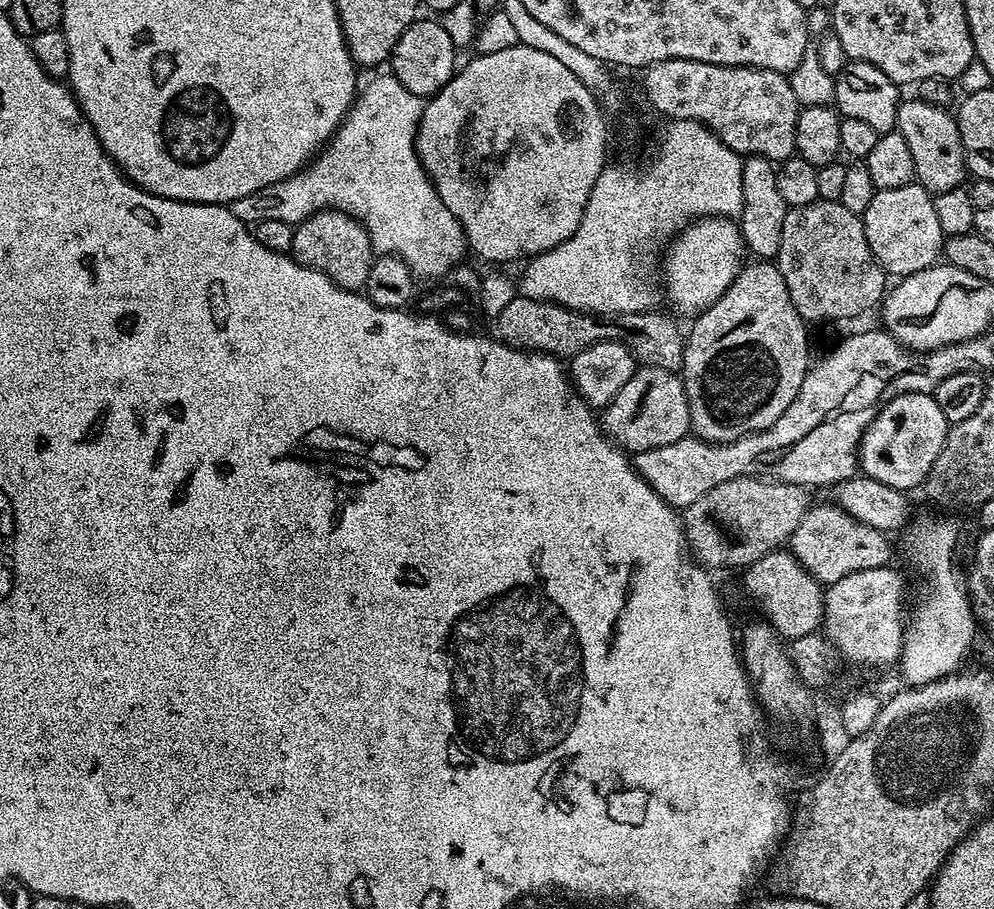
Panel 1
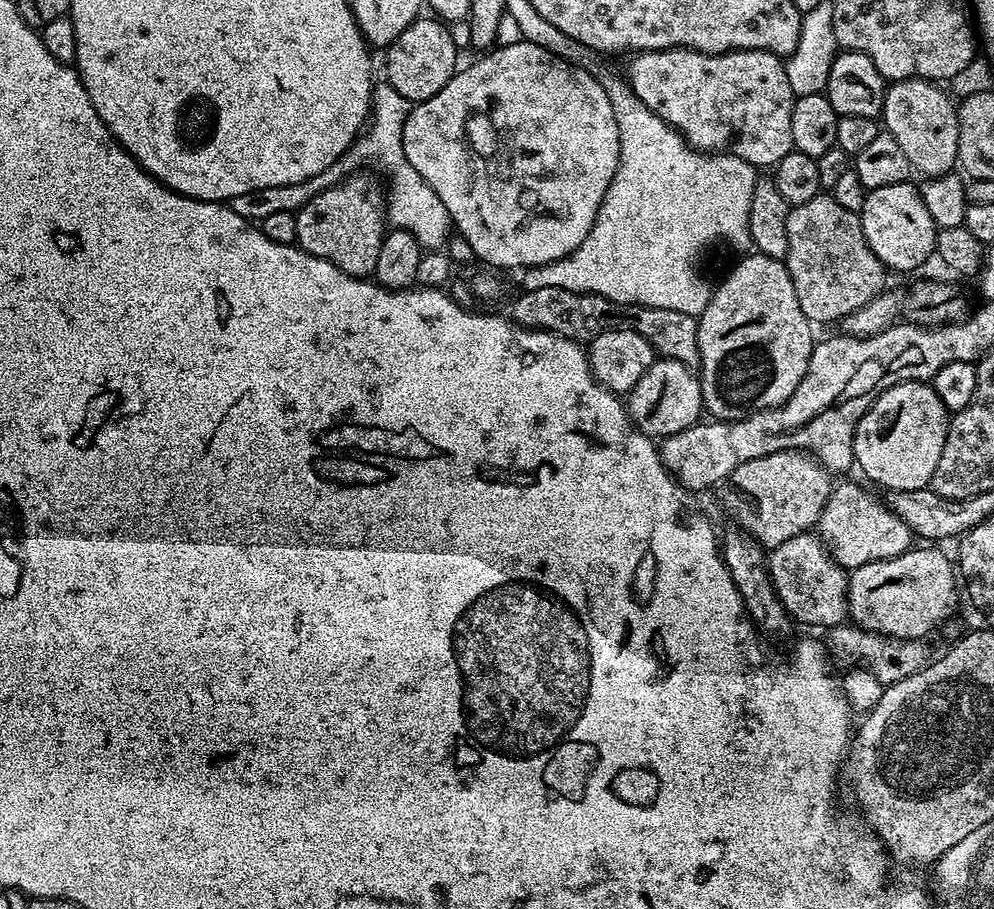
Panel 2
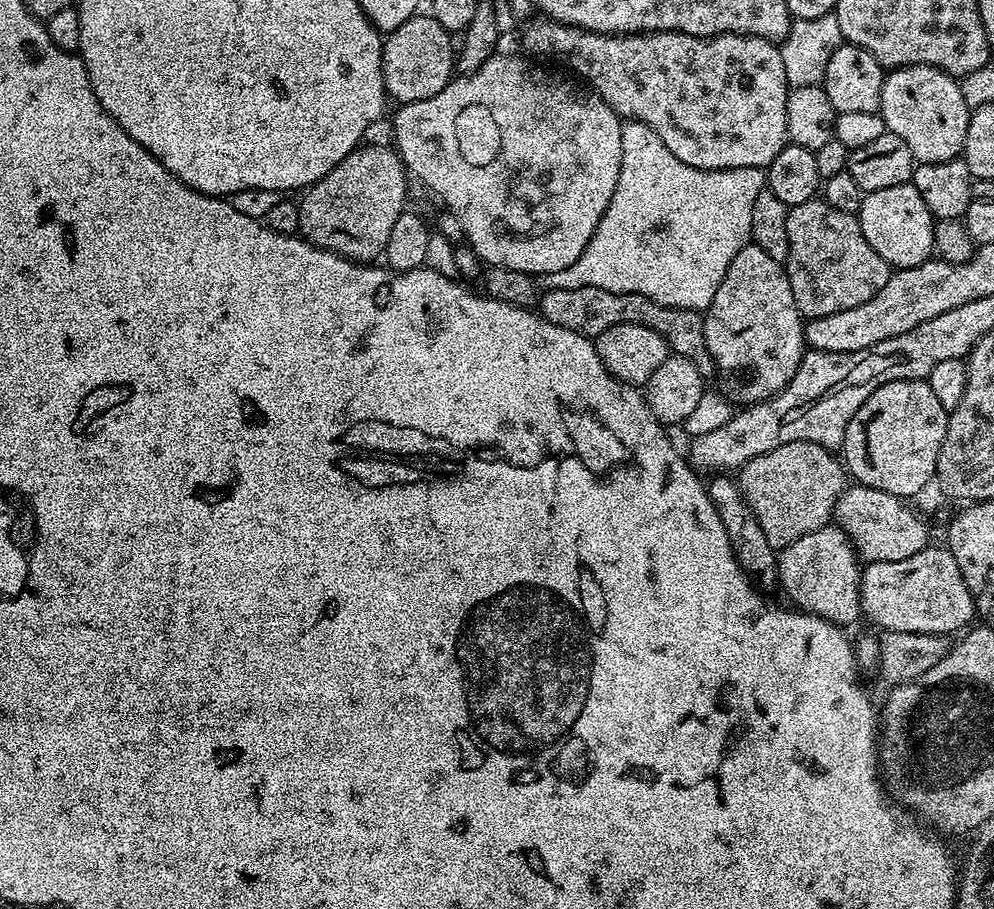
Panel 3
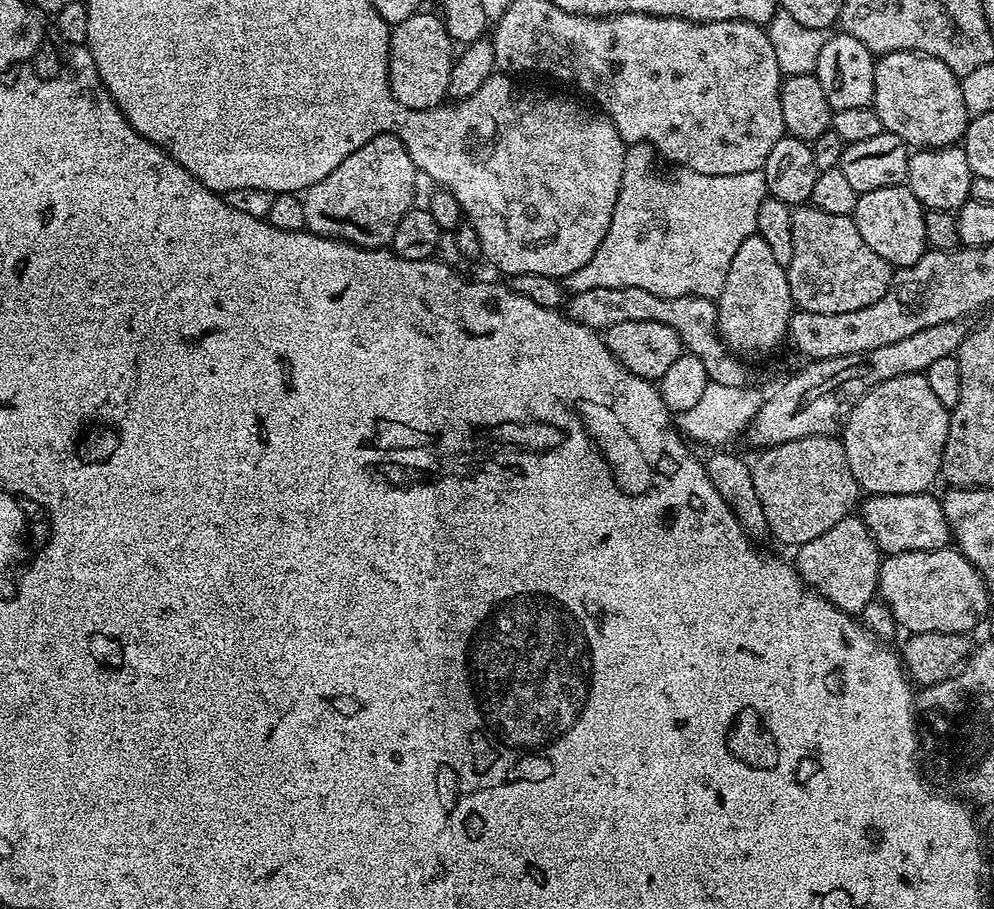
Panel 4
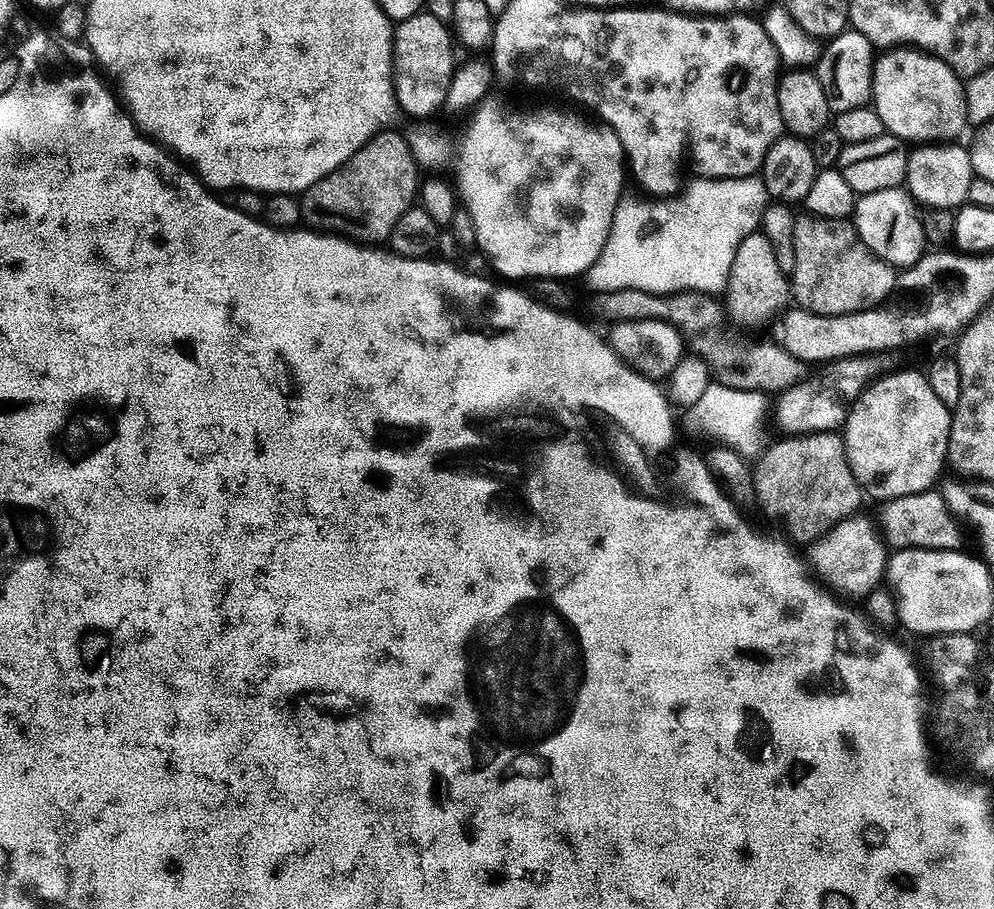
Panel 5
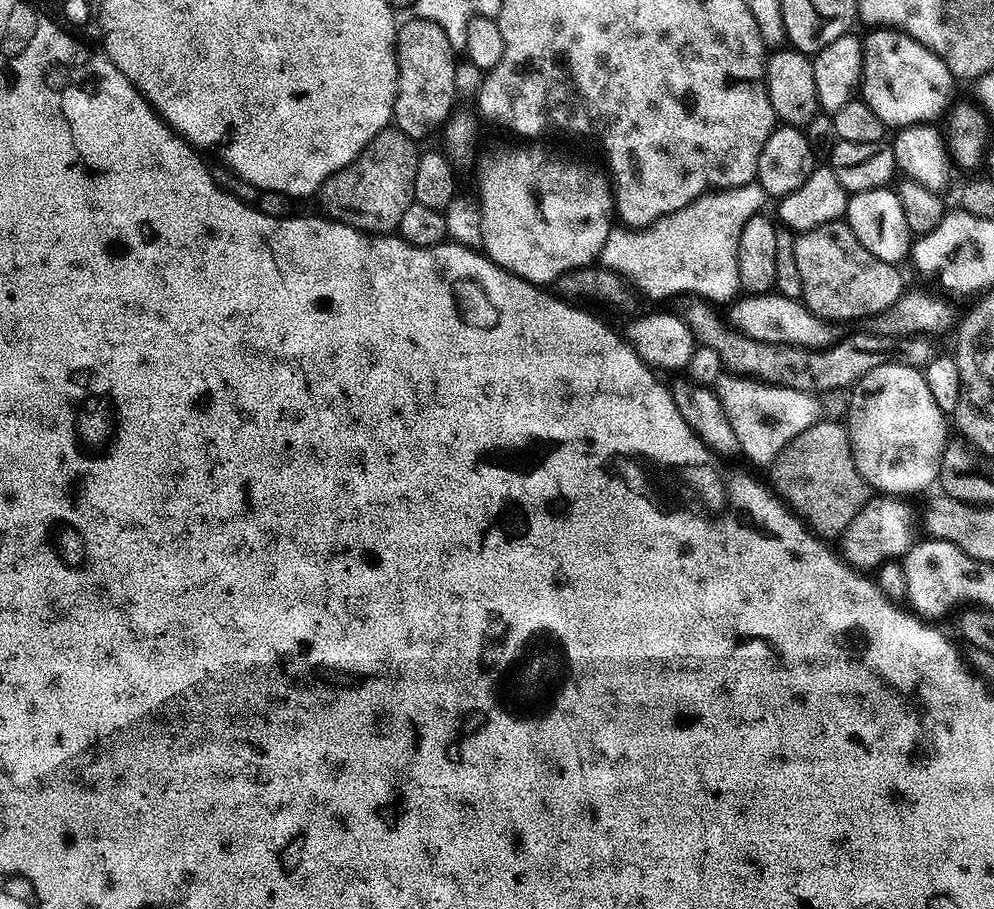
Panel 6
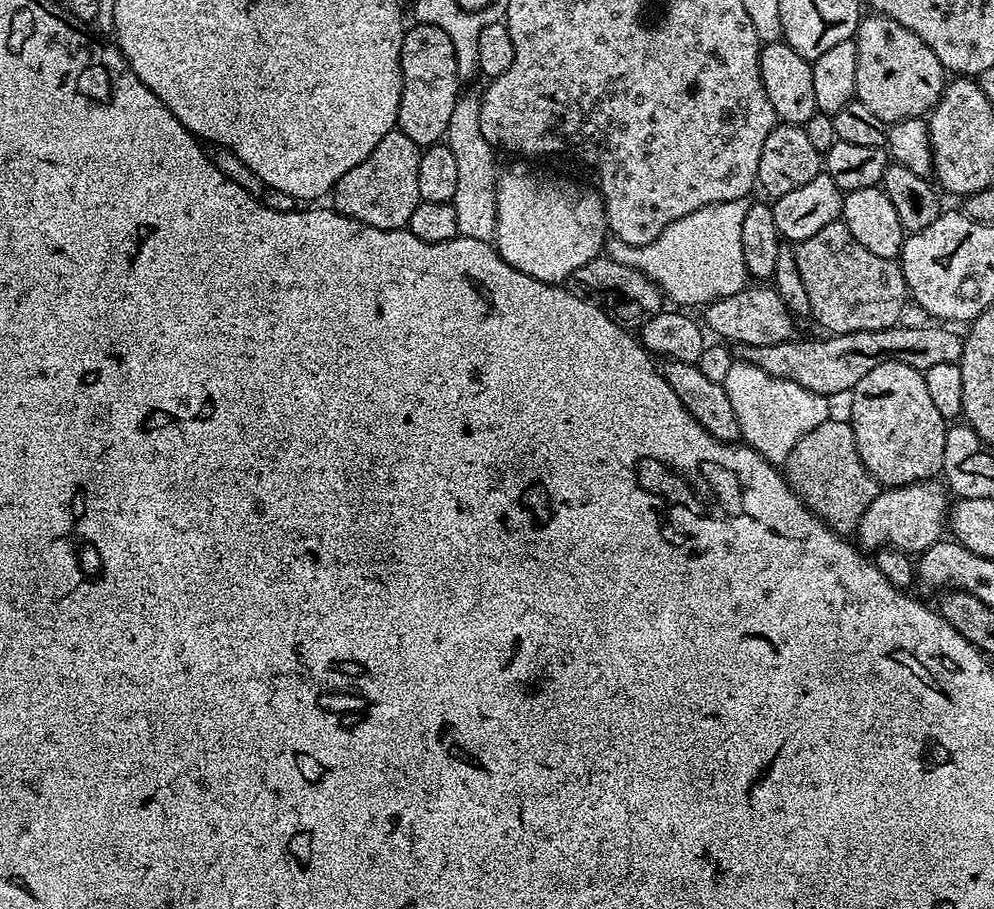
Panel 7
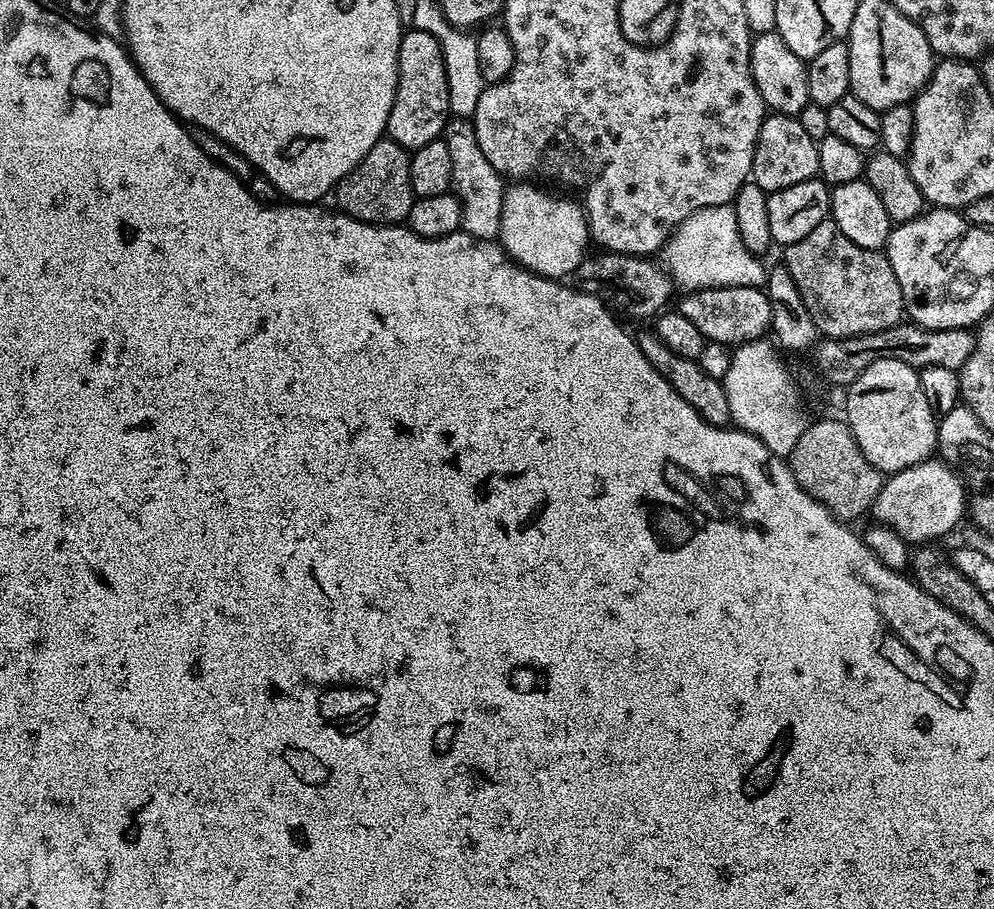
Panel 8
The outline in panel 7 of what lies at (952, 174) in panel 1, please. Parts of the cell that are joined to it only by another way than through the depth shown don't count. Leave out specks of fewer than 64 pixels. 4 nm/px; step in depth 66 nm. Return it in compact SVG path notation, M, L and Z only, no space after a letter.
M868 14L861 19L854 39L858 50L855 99L862 101L869 110L874 110L874 114L878 114L878 118L882 118L885 122L920 118L931 113L933 106L940 101L940 95L944 92L946 69L938 62L934 50L930 50L930 46L926 46L926 42L922 42L918 34L906 30L906 26L894 22L889 16Z

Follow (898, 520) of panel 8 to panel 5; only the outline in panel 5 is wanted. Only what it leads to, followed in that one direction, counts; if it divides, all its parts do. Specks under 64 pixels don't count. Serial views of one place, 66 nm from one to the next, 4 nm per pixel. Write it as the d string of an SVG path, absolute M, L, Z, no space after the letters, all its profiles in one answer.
M864 515L848 516L842 522L835 524L826 534L813 540L810 545L812 551L810 562L816 566L815 573L837 593L846 592L850 596L859 598L864 598L881 587L890 555L889 545L877 521L875 519L872 521L870 517Z

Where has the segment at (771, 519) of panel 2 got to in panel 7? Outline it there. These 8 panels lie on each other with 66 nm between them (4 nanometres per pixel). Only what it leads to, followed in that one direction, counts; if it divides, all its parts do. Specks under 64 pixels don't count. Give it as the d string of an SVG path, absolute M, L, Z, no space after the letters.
M829 418L810 430L782 461L784 479L804 506L824 521L833 532L855 533L866 506L882 491L881 485L868 473L858 454L851 423L847 419Z

